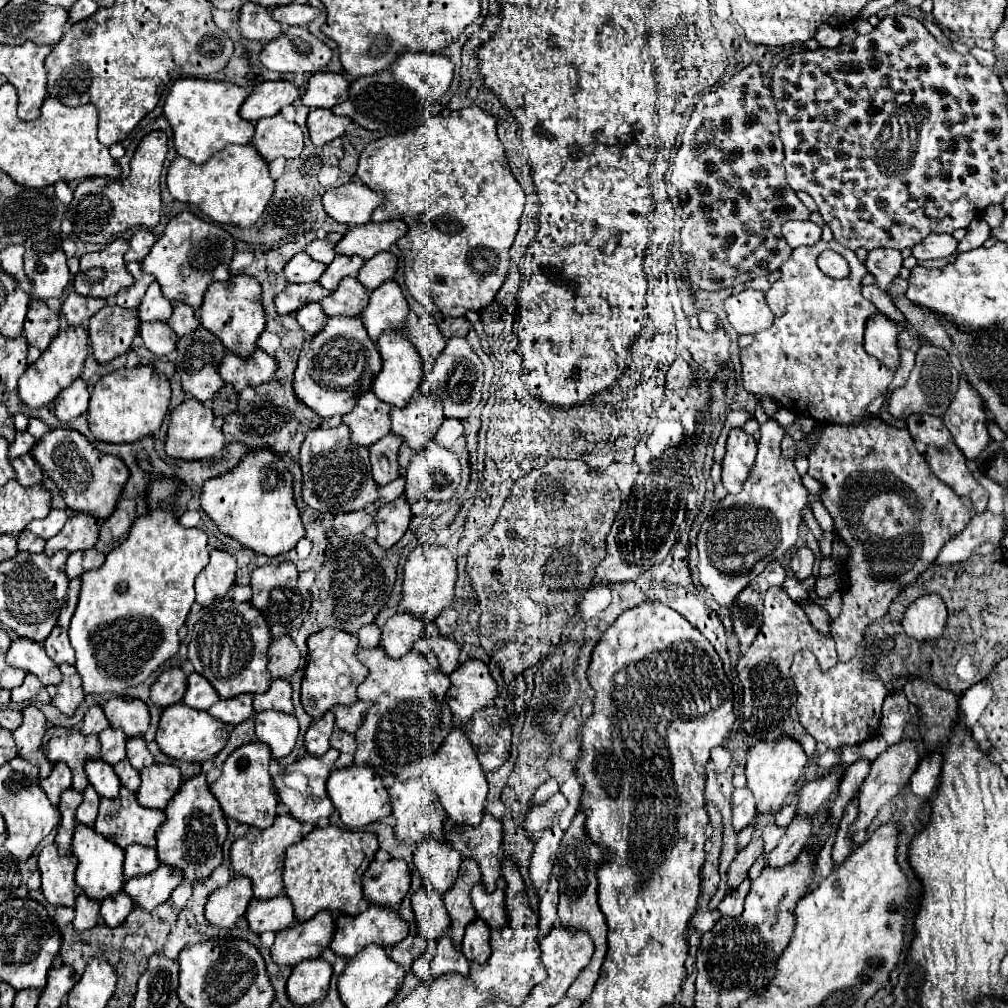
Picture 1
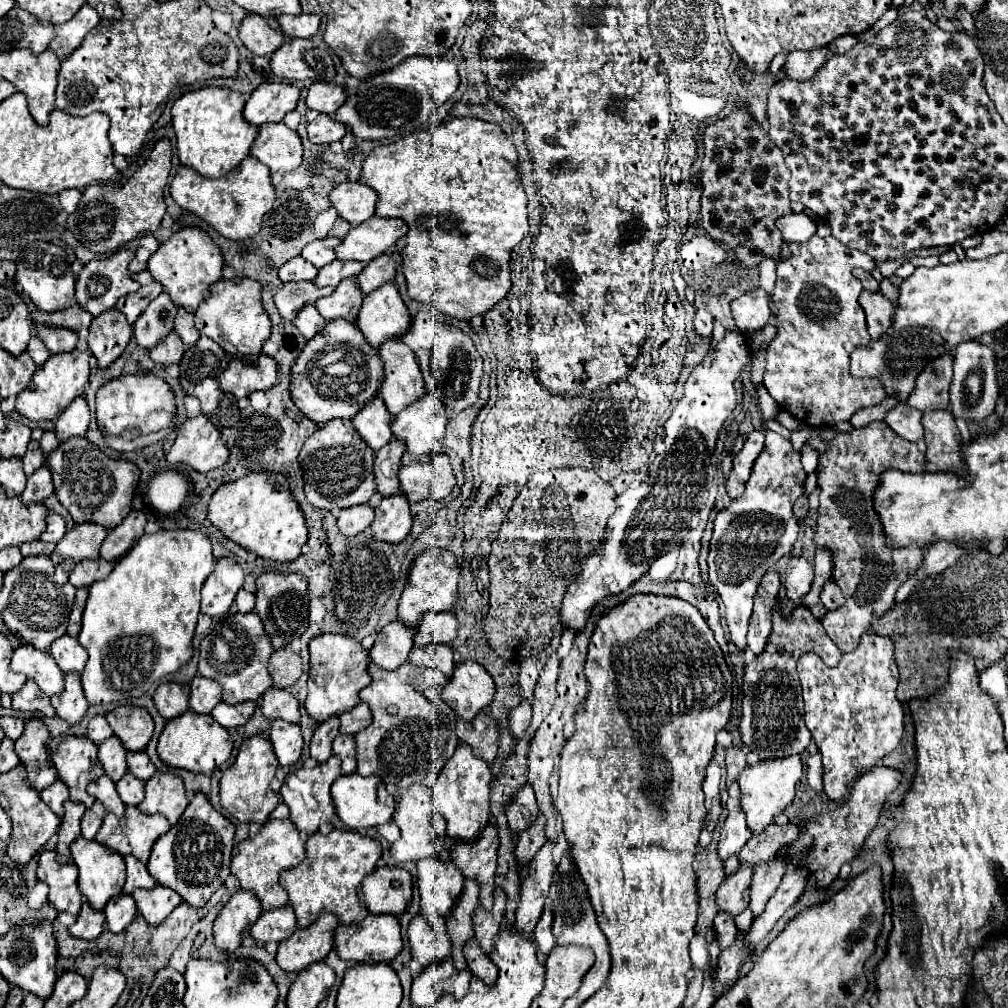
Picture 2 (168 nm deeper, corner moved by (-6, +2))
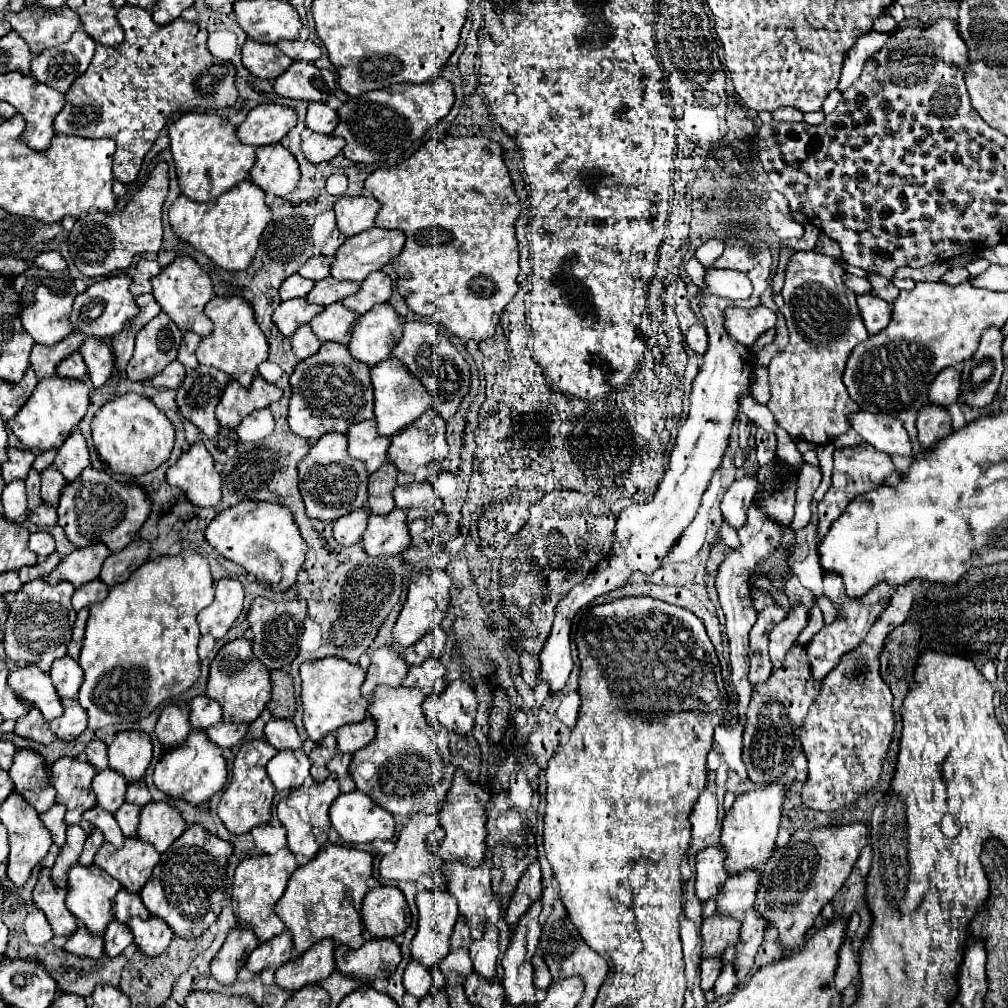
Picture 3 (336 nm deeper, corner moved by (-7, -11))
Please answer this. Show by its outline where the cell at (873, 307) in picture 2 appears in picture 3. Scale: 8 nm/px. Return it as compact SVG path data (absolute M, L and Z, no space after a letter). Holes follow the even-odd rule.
M872 294L858 296L858 308L870 336L884 330L892 318L892 308L882 298L872 296Z

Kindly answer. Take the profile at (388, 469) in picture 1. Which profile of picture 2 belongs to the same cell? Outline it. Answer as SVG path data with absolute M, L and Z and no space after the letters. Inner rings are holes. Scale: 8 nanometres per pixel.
M389 441L385 447L381 447L375 453L375 483L377 483L377 493L383 497L397 495L399 493L399 481L397 481L397 471L401 467L401 457L403 457L405 445L403 441Z

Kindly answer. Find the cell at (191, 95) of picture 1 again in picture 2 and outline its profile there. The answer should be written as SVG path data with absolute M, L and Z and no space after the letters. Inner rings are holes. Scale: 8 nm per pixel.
M203 87L179 97L171 107L171 115L181 165L195 169L207 179L223 177L239 167L257 139L257 127L243 119L243 105L245 97L241 93L219 87Z

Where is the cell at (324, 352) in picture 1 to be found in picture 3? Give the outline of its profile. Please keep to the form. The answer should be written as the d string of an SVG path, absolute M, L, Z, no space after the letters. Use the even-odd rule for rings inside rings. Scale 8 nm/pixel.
M324 342L320 350L298 362L290 376L292 400L288 406L288 426L294 434L316 442L328 432L342 432L352 424L374 418L374 388L370 380L370 368L358 362L348 346L338 342Z

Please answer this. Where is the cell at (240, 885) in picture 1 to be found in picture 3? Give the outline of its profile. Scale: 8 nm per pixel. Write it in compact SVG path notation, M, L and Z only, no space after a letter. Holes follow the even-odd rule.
M236 926L226 936L226 942L218 950L218 954L212 960L212 976L220 984L230 984L236 980L238 970L246 964L246 956L258 946L258 938L250 934L250 930L242 930L242 926Z

